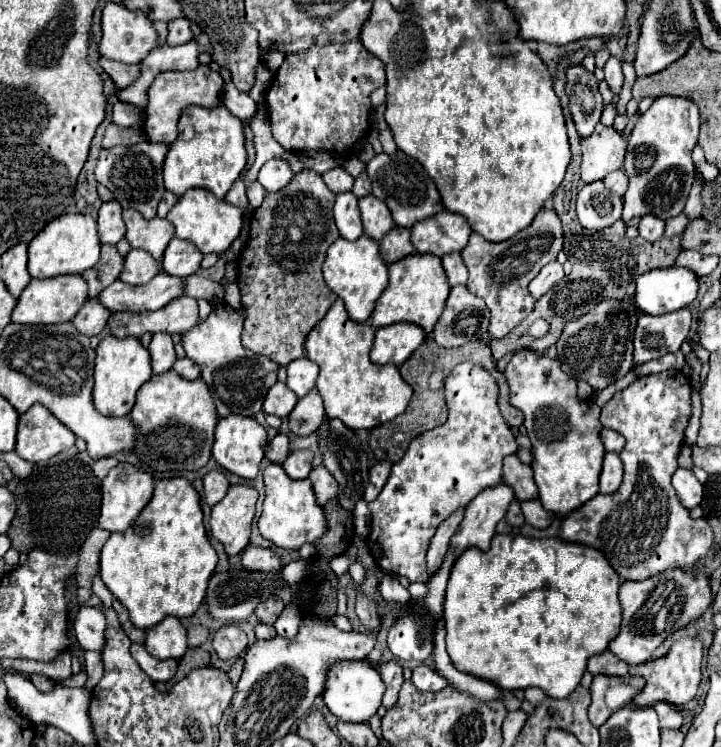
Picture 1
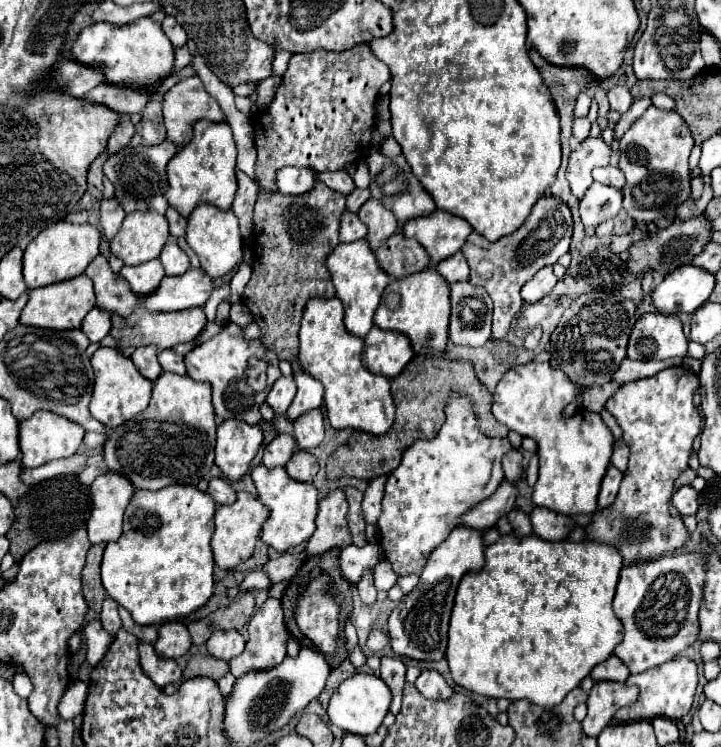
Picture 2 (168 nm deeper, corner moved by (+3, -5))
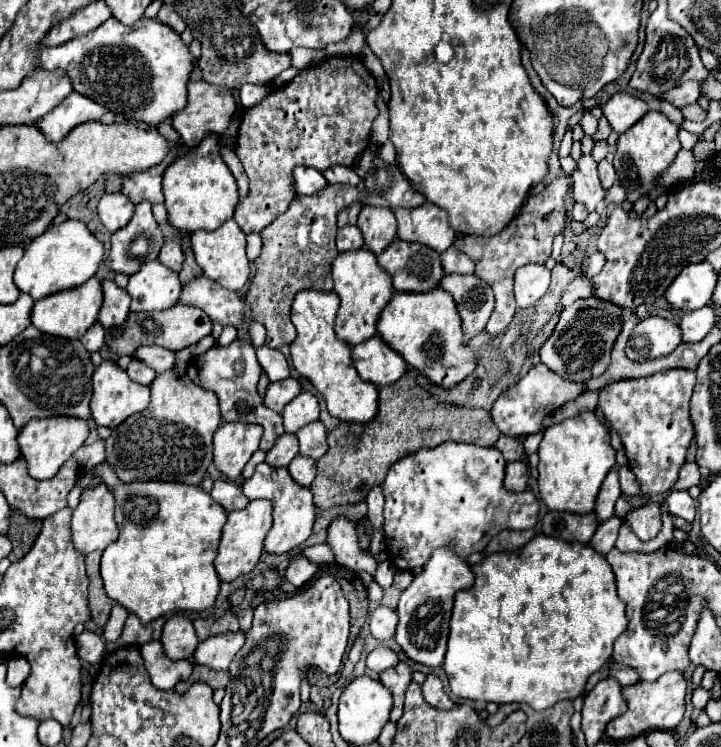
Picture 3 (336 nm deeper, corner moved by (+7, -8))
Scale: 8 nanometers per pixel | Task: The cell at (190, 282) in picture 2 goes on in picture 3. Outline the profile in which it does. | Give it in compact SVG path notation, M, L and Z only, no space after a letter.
M199 276L185 286L179 302L201 308L213 322L219 322L221 326L233 326L239 330L245 324L247 306L243 298L237 292L217 286L217 282L205 276Z

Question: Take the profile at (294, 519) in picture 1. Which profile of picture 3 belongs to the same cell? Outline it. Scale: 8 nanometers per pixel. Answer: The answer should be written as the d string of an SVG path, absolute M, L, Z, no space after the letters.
M261 462L255 468L251 480L245 480L243 492L249 498L267 498L273 502L273 526L265 538L265 550L273 554L287 554L295 546L303 544L311 536L311 528L315 522L315 506L313 494L309 488L293 482L287 468L273 468L267 462Z

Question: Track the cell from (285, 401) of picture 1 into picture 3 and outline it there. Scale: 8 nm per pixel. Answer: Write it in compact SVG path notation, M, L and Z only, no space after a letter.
M285 378L271 382L265 392L265 406L271 408L273 412L283 412L283 408L301 392L301 384L297 378Z

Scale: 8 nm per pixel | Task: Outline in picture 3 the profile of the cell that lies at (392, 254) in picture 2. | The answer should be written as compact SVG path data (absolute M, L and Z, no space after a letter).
M395 238L377 262L391 274L397 292L429 292L445 276L441 254L419 242Z

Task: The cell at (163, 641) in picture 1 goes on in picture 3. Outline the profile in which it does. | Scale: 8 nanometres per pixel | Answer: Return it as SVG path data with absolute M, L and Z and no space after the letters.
M171 616L163 626L161 642L171 660L189 658L199 644L193 628L193 620L185 616Z

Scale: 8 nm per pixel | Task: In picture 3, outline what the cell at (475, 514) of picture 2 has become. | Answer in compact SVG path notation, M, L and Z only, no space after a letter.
M517 460L517 462L509 462L507 464L507 476L505 476L505 486L515 492L523 492L527 488L527 480L529 480L529 470L527 470L527 460Z

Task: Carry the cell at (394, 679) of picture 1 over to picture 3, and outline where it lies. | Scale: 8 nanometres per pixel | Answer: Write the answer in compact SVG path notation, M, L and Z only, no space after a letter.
M399 662L395 668L381 672L381 682L383 682L383 686L389 688L389 692L393 694L393 700L395 700L393 710L391 710L393 722L397 722L403 714L403 700L405 700L405 690L411 682L411 674L413 674L413 670L403 662Z

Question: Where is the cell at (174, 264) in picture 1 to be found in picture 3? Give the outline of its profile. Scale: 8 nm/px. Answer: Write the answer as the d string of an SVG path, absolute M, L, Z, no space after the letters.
M171 240L171 242L163 244L163 248L159 252L159 262L161 264L165 264L167 268L179 272L183 260L185 260L185 254L183 254L183 248L181 248L179 240Z

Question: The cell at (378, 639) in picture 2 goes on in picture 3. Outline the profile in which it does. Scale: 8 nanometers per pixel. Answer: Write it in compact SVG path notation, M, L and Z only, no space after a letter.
M377 608L369 618L369 632L375 640L387 642L397 628L397 612L393 608Z

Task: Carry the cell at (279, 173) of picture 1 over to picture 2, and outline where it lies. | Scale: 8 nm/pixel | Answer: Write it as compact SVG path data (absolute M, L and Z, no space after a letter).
M283 167L275 175L275 187L283 195L301 195L315 185L315 177L309 169L299 169L299 167Z

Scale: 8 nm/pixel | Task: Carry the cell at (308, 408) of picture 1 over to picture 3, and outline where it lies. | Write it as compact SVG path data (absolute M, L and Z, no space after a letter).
M319 420L303 426L297 432L297 438L299 438L299 454L309 456L313 460L319 460L321 456L325 456L325 450L329 448L327 446L327 430Z

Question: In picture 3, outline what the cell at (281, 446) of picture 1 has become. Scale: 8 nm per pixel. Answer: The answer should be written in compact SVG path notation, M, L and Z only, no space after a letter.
M283 434L281 438L277 438L275 446L267 452L265 462L269 466L289 466L289 462L299 454L299 442L295 434Z

